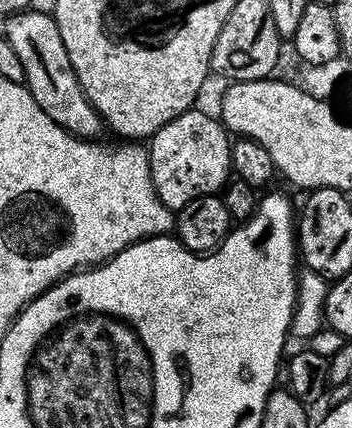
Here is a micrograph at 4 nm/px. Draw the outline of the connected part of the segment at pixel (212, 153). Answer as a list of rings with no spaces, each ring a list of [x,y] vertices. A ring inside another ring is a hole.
[[[192,109],[173,117],[169,125],[150,136],[151,180],[157,197],[178,213],[189,201],[202,195],[214,195],[226,188],[233,175],[229,132],[214,114]]]

